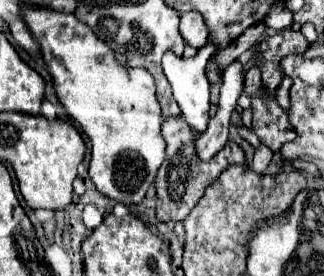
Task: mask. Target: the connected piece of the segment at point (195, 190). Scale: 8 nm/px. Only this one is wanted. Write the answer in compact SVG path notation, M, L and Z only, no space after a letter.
M181 116L165 120L161 128L163 128L163 138L167 142L167 158L165 158L165 164L159 168L159 174L157 174L155 214L157 214L159 222L167 224L167 222L185 220L187 214L193 210L193 206L203 196L205 188L211 186L213 180L217 180L219 174L227 166L231 166L231 164L243 164L245 166L245 154L241 148L237 148L237 144L227 142L227 146L217 156L213 156L211 162L203 162L203 160L197 160L195 150L193 150L193 144L197 138L189 132L189 128L185 126L185 120L181 120Z

